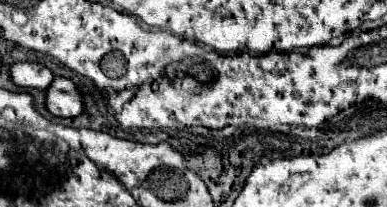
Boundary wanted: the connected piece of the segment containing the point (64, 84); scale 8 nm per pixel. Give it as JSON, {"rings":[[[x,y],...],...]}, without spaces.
{"rings":[[[54,77],[46,89],[46,109],[56,117],[76,117],[82,113],[82,95],[70,79]]]}

